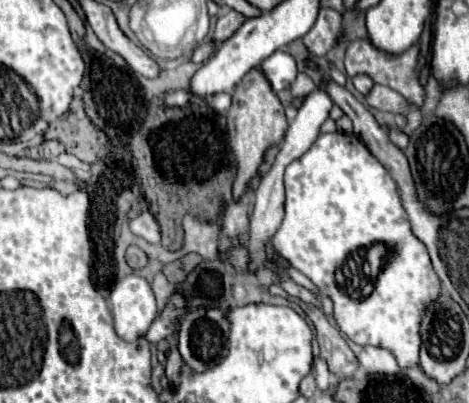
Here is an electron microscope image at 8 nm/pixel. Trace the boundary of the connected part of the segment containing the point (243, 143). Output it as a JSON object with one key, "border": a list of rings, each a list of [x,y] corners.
{"border":[[[252,69],[248,75],[244,75],[244,79],[236,85],[236,91],[232,95],[232,105],[228,109],[228,137],[232,139],[232,151],[236,155],[236,161],[238,161],[238,173],[236,173],[236,179],[234,179],[234,185],[232,185],[232,195],[234,195],[234,201],[240,201],[242,195],[250,193],[250,181],[258,175],[258,167],[260,163],[264,161],[264,153],[272,147],[272,145],[278,145],[284,137],[288,129],[288,123],[286,123],[286,115],[284,115],[284,107],[280,105],[278,97],[274,95],[270,83],[266,81],[266,77],[262,75],[260,69]]]}

